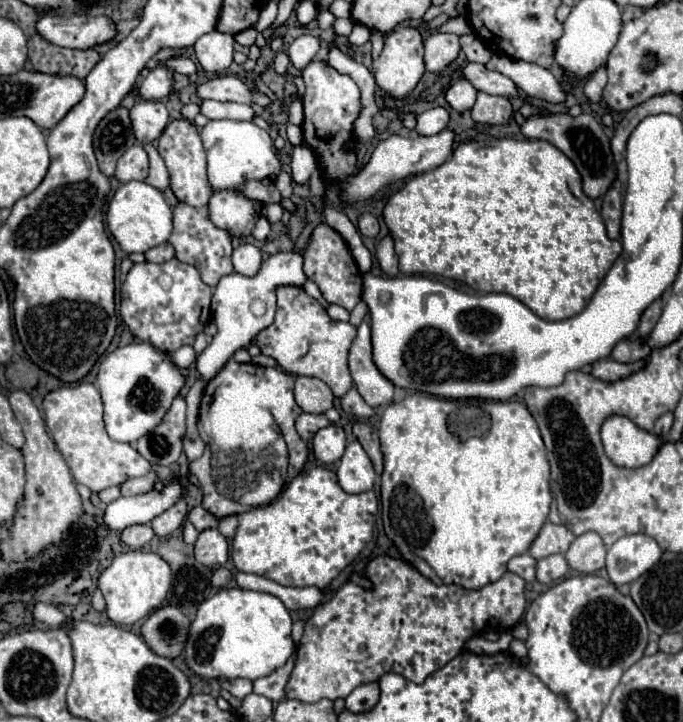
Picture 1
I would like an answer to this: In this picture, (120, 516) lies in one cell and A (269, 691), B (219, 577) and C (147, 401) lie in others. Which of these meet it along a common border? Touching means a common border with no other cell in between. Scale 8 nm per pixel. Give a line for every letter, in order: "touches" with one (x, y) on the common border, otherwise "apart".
A: apart
B: apart
C: apart

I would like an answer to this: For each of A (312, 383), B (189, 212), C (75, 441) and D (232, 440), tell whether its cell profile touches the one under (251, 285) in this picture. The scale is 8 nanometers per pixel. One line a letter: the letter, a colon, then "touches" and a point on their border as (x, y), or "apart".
A: apart
B: touches (221, 277)
C: apart
D: touches (220, 370)

